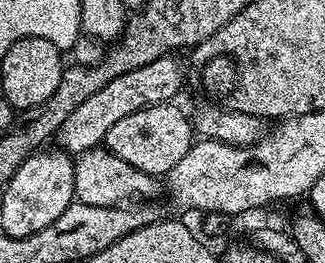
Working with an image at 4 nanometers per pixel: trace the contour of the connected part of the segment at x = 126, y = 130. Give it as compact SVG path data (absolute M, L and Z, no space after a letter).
M174 102L158 103L152 107L141 109L137 113L129 113L122 121L117 121L113 129L109 129L105 140L107 150L121 161L129 161L137 170L156 177L166 176L167 172L189 153L193 142L193 123L181 108Z

